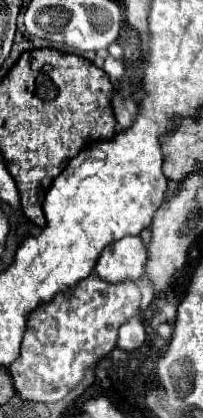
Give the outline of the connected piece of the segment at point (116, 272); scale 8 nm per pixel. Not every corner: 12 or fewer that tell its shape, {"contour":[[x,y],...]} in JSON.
{"contour":[[141,237],[101,253],[95,273],[107,283],[139,281],[147,253]]}

